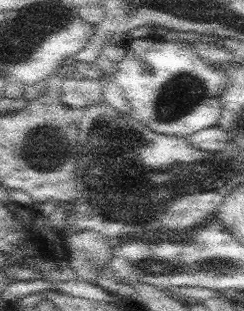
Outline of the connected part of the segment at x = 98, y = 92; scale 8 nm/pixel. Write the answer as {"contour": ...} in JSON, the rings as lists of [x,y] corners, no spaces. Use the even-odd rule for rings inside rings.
{"contour":[[[64,79],[61,93],[62,102],[68,108],[84,109],[104,99],[102,84],[98,79]]]}

